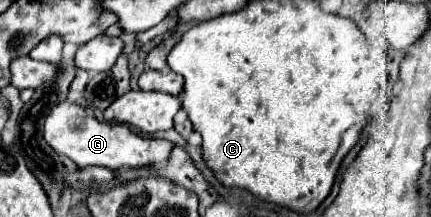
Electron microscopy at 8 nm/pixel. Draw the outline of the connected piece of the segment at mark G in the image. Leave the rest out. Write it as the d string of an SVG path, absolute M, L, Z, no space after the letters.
M64 101L60 107L54 107L44 121L44 141L58 153L72 159L78 167L108 167L108 169L122 169L122 167L142 167L152 163L166 161L170 149L174 147L170 141L164 139L144 139L138 133L130 131L126 125L98 121L90 111L82 105Z

